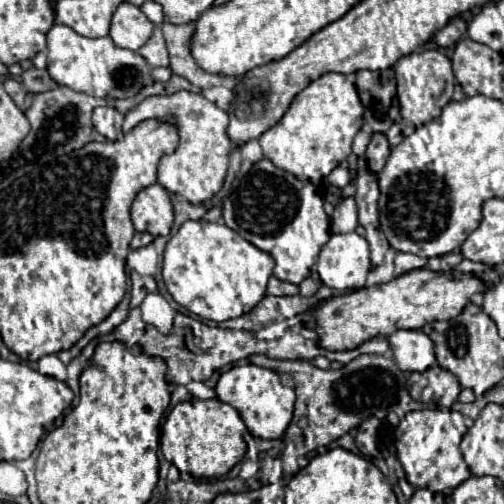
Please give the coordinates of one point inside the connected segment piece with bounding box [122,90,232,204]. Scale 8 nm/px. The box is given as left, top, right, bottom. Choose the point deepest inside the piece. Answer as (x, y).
(196, 171)

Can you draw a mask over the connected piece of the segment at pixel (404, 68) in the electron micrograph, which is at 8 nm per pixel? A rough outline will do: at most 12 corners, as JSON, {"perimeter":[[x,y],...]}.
{"perimeter":[[438,50],[394,66],[400,122],[422,126],[452,100],[454,72]]}

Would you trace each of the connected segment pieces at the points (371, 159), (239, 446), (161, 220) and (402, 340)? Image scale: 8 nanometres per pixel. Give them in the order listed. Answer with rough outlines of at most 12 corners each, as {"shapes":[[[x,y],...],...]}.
{"shapes":[[[372,134],[364,154],[368,170],[384,168],[390,144],[384,134]],[[220,400],[176,404],[164,458],[220,478],[246,454],[240,414]],[[152,184],[132,202],[138,232],[168,236],[174,222],[170,194]],[[398,330],[388,340],[404,372],[436,362],[434,344],[422,330]]]}

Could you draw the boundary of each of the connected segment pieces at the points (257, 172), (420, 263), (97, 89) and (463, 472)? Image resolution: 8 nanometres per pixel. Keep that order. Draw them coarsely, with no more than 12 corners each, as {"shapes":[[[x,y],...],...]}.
{"shapes":[[[256,162],[224,222],[300,284],[330,238],[318,188]],[[398,252],[394,274],[406,274],[424,268],[426,260],[414,254]],[[46,34],[48,74],[96,98],[130,98],[152,68],[110,36]],[[408,412],[396,456],[414,488],[452,490],[472,474],[464,416]]]}

